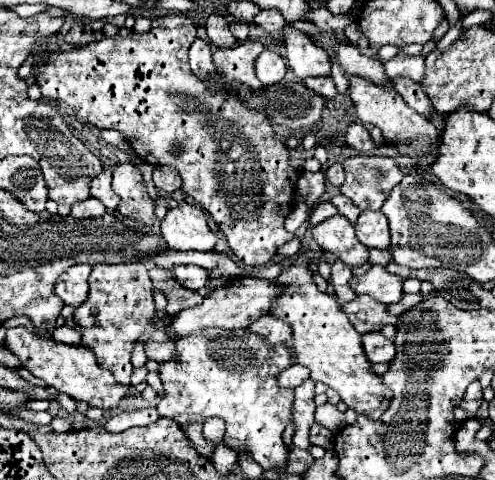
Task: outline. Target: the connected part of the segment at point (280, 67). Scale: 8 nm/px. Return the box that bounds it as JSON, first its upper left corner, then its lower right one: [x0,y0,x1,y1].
[256,49,288,85]

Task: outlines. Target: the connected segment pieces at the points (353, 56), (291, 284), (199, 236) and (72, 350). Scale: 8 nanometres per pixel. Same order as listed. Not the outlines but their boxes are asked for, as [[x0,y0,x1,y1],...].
[[312,31,388,95],[272,265,392,421],[160,203,218,251],[6,326,134,409]]

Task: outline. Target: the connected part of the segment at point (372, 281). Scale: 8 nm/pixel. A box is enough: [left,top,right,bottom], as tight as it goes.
[350,265,404,303]

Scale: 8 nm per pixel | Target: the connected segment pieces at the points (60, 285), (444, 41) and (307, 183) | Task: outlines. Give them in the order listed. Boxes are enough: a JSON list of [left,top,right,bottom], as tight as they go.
[[56,265,90,307],[438,19,462,49],[298,171,326,207]]

